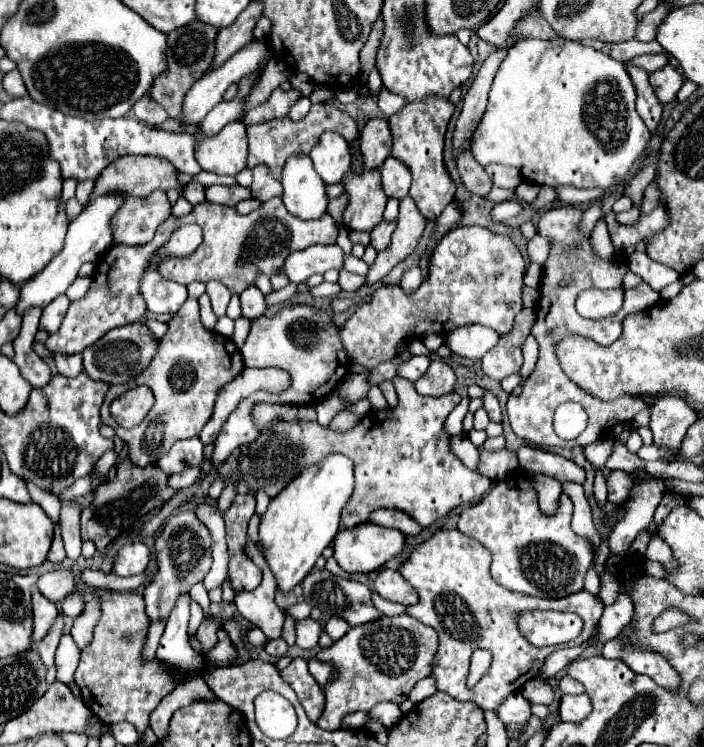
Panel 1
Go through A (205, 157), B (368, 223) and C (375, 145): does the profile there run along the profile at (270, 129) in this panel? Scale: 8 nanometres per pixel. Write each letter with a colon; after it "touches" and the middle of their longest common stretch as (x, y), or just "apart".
A: touches (247, 147)
B: touches (356, 173)
C: touches (361, 150)

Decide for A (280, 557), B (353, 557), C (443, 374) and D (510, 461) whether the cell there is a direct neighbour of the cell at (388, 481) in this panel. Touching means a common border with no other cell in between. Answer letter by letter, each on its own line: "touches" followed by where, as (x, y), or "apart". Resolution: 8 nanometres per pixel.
A: touches (318, 463)
B: touches (354, 526)
C: touches (430, 395)
D: touches (485, 475)

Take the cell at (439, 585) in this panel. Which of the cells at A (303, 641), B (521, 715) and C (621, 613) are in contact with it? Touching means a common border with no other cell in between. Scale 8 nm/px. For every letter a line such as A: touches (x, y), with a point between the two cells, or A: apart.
A: apart
B: touches (505, 698)
C: touches (601, 615)

